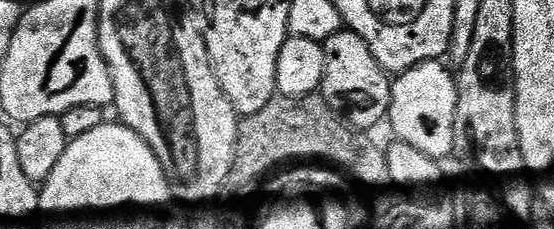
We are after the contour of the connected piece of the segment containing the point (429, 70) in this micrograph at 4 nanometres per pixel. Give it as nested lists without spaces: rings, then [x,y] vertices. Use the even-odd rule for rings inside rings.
[[[441,60],[422,61],[397,74],[390,86],[388,125],[394,128],[393,136],[435,159],[443,159],[456,149],[454,124],[458,83],[455,74],[449,73],[442,64]]]

